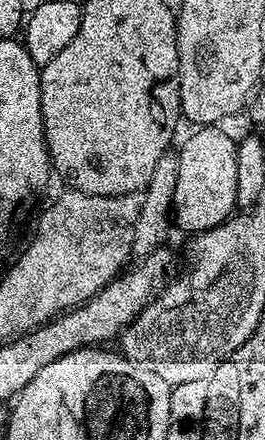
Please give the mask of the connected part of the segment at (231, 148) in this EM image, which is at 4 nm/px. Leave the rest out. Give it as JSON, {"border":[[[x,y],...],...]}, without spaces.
{"border":[[[197,127],[194,133],[182,143],[177,153],[179,171],[175,184],[172,207],[172,224],[181,228],[185,235],[196,235],[219,227],[235,213],[238,208],[236,201],[236,140],[228,137],[221,127]]]}

